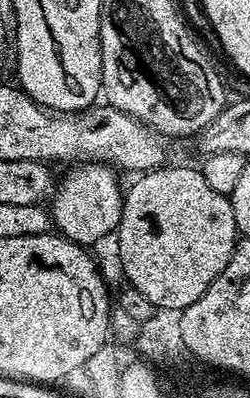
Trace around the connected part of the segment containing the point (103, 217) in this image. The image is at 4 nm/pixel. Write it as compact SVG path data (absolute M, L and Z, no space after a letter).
M82 162L71 167L66 177L59 179L49 201L48 211L53 227L73 244L91 246L117 229L122 217L123 185L118 185L119 173L108 164Z

